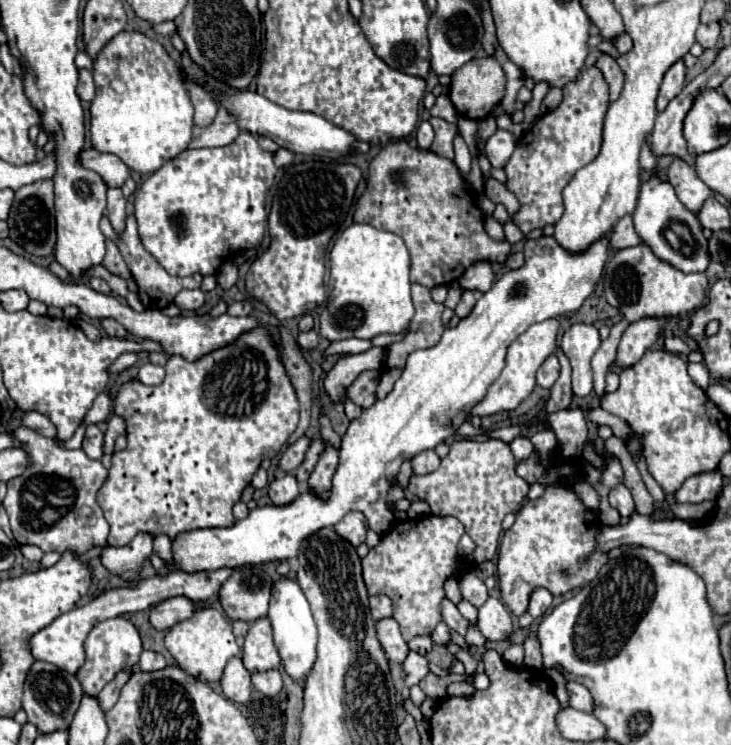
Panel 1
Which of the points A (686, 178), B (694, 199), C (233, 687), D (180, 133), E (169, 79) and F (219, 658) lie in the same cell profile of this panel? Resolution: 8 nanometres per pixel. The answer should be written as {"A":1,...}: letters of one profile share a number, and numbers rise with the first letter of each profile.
{"A":1,"B":1,"C":2,"D":3,"E":3,"F":4}

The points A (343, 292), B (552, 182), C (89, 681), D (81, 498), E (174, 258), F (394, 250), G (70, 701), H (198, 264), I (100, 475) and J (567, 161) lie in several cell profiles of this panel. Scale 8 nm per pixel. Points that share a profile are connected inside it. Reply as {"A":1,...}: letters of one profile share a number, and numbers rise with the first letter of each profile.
{"A":1,"B":2,"C":3,"D":4,"E":5,"F":1,"G":6,"H":5,"I":4,"J":2}

